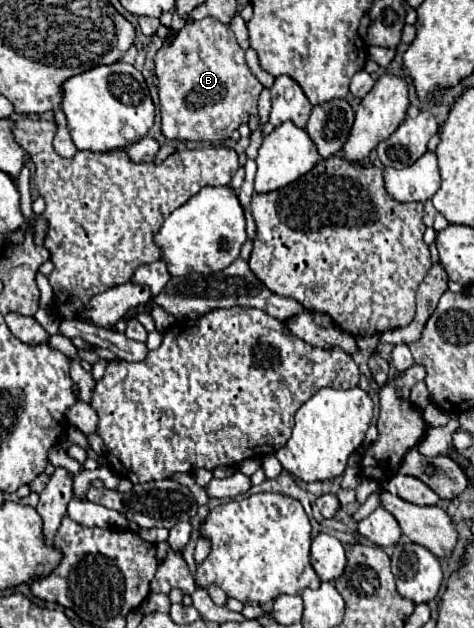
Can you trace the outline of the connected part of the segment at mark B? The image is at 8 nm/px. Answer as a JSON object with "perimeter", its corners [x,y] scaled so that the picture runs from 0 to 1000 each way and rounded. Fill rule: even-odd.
{"perimeter":[[[447,27],[388,40],[371,62],[329,84],[329,123],[338,142],[342,212],[363,225],[430,225],[443,231],[468,231],[511,196],[523,196],[523,189],[544,180],[544,151],[557,142],[549,129],[532,123],[515,81],[498,68],[489,46]]]}

